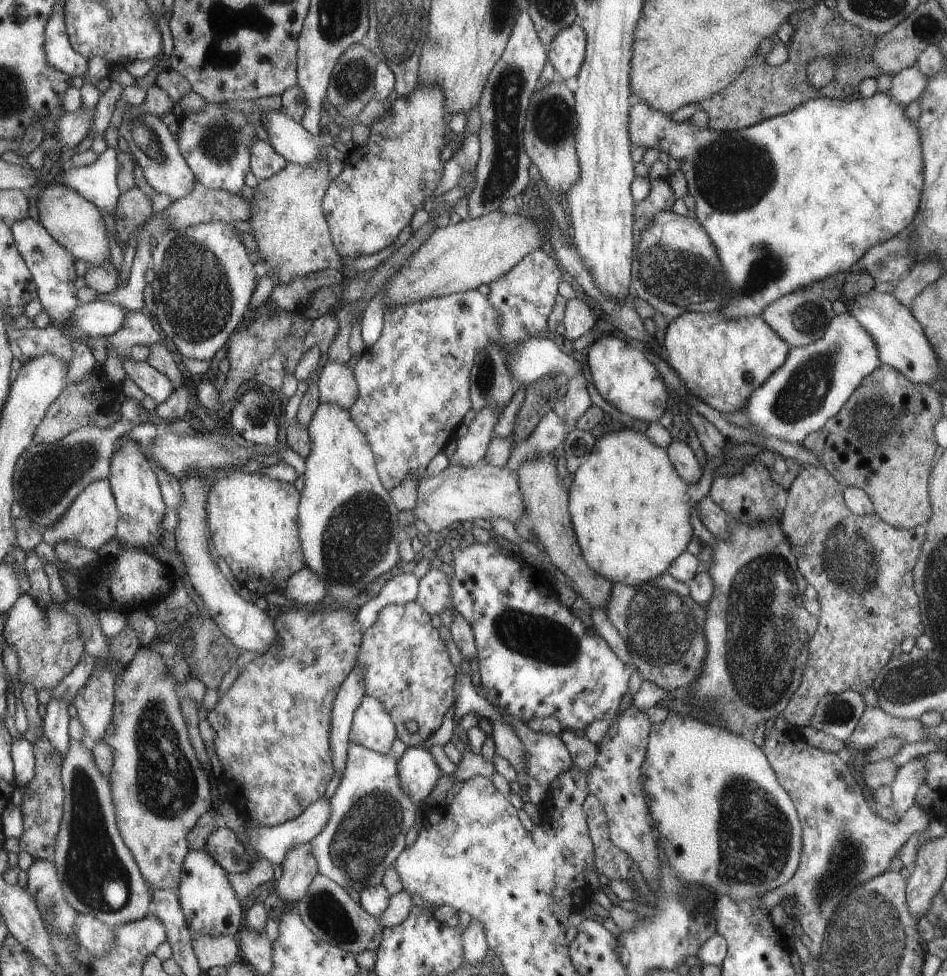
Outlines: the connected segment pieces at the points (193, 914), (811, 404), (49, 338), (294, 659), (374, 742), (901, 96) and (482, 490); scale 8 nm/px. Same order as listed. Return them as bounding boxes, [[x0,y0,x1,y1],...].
[[177,849,241,936],[745,313,880,444],[6,312,75,365],[206,607,365,827],[348,695,395,753],[887,64,928,106],[412,464,524,532]]

